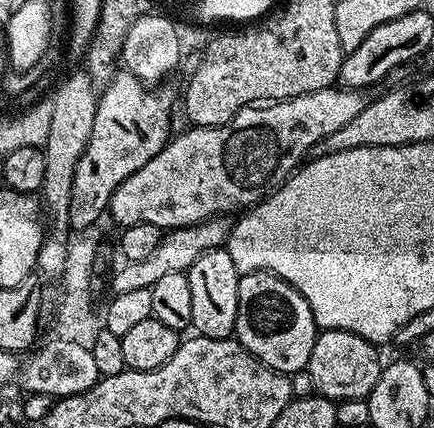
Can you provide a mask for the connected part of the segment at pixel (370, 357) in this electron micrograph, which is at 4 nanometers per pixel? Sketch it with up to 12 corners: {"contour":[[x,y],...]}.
{"contour":[[320,330],[308,380],[334,403],[368,398],[383,360],[351,331]]}

